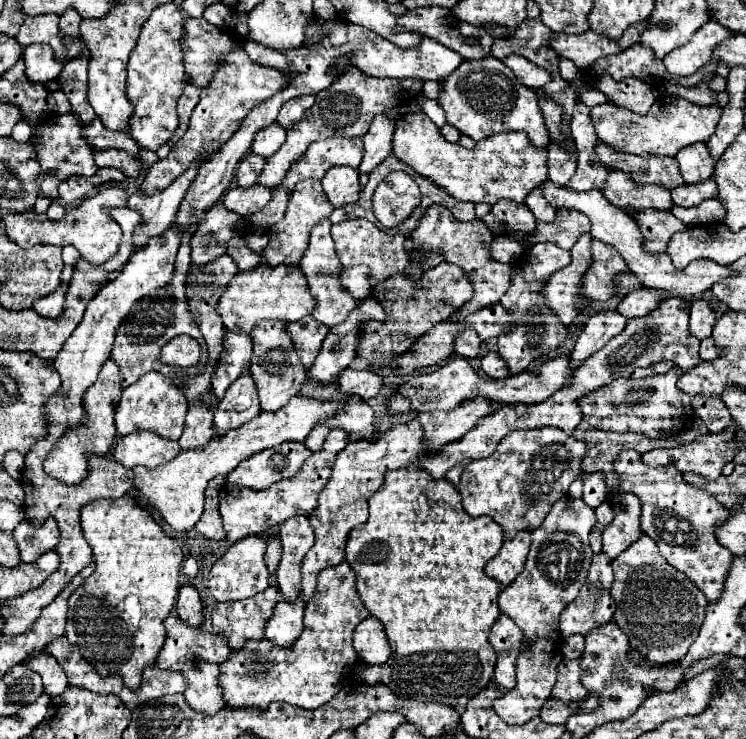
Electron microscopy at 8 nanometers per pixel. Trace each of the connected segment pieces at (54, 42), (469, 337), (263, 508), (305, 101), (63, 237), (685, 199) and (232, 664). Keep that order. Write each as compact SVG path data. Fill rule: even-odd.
M45 14L41 18L25 18L25 22L19 28L17 42L21 46L29 44L49 44L53 50L57 50L57 56L61 54L61 36L59 36L59 16L57 14Z
M465 330L465 334L461 334L461 338L457 338L455 352L463 358L477 358L479 346L481 346L481 342L479 342L477 334L473 334L473 330Z
M333 428L319 452L313 452L307 462L301 466L301 470L295 474L295 478L281 480L277 484L271 484L265 490L251 490L241 488L235 484L225 484L219 498L219 512L223 518L223 526L227 532L227 542L237 542L245 536L263 534L265 530L271 530L279 524L283 524L291 516L309 516L317 508L317 496L323 490L325 482L329 480L329 468L335 462L335 456L349 444L349 434L341 428Z
M299 96L299 98L285 102L279 110L277 124L281 124L283 128L291 128L305 116L305 112L313 106L313 102L315 102L315 96Z
M109 186L105 190L101 190L97 196L83 200L79 206L67 208L65 216L61 220L49 220L45 214L37 214L35 210L29 210L25 214L5 214L1 218L7 236L19 244L21 248L31 248L35 244L53 244L53 246L75 246L79 250L79 254L83 258L87 258L89 262L105 262L109 260L113 254L117 254L119 248L119 240L121 240L121 228L117 224L113 224L113 220L109 218L109 210L111 208L123 208L127 202L127 192L119 186Z
M713 178L697 184L683 184L671 192L671 198L673 198L673 204L677 206L693 208L693 206L699 206L703 200L717 198L717 184Z
M343 562L339 566L321 570L319 580L317 580L317 594L313 594L313 598L307 602L305 630L293 646L277 648L269 640L249 642L249 646L245 646L245 650L241 650L241 654L231 654L229 660L221 664L219 686L223 688L227 704L233 708L241 708L247 704L267 706L273 700L281 700L285 704L293 704L293 706L305 708L305 710L315 710L315 708L323 706L337 694L337 690L341 690L345 686L347 668L349 668L349 676L351 676L351 666L355 666L355 662L359 660L357 652L353 650L351 636L353 636L355 626L359 622L363 622L367 616L369 616L369 612L357 594L355 574L353 574L353 570L349 570L349 564Z

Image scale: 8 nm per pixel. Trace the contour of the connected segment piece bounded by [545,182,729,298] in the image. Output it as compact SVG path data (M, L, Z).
M545 182L545 198L555 208L569 208L569 210L583 212L593 224L591 236L601 240L601 242L609 242L613 248L617 248L619 254L629 264L629 270L637 276L637 280L641 282L643 288L665 290L669 294L675 294L675 296L681 296L681 298L691 298L695 294L707 292L711 288L711 284L729 276L729 268L721 266L717 262L701 260L701 262L691 262L685 270L675 270L675 266L669 262L667 254L645 254L643 242L641 242L641 232L637 232L635 220L629 218L629 214L625 214L621 208L609 204L607 198L599 190L571 192L571 190L565 190L563 186L557 186L553 182Z

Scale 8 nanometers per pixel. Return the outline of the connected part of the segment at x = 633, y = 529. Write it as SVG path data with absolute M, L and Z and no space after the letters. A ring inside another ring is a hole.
M621 494L615 520L603 532L603 552L615 560L627 546L643 536L639 526L641 502L635 494Z

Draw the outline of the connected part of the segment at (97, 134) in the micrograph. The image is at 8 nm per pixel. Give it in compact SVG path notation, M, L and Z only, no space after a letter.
M93 118L89 126L83 124L81 138L89 144L89 148L93 152L117 148L117 150L125 150L125 152L133 154L133 158L139 158L139 146L137 146L137 142L133 142L133 138L129 138L125 132L105 130L105 126L101 124L99 118Z

